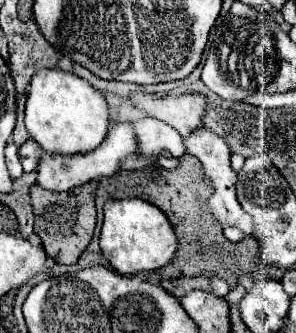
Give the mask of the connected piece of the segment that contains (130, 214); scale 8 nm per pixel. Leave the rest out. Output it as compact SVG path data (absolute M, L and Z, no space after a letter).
M140 198L110 200L104 204L104 226L100 234L102 254L110 260L118 274L130 276L144 270L158 270L172 260L178 248L176 232L160 208Z

